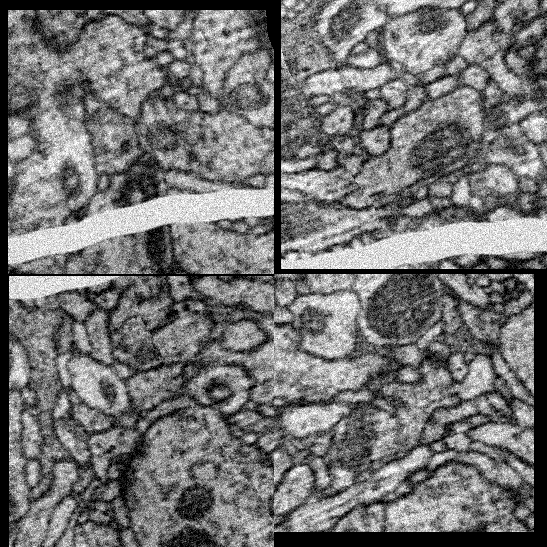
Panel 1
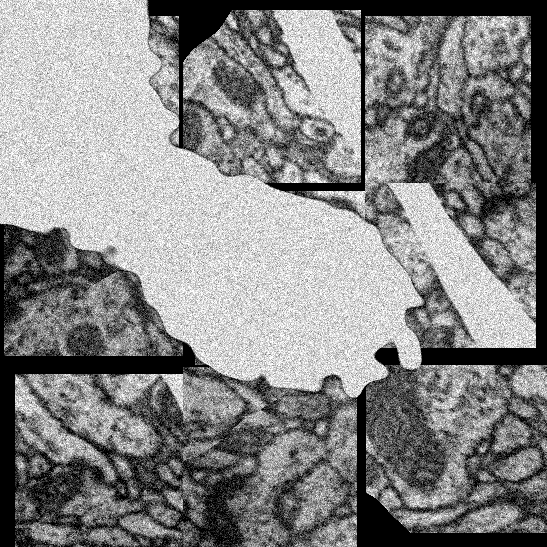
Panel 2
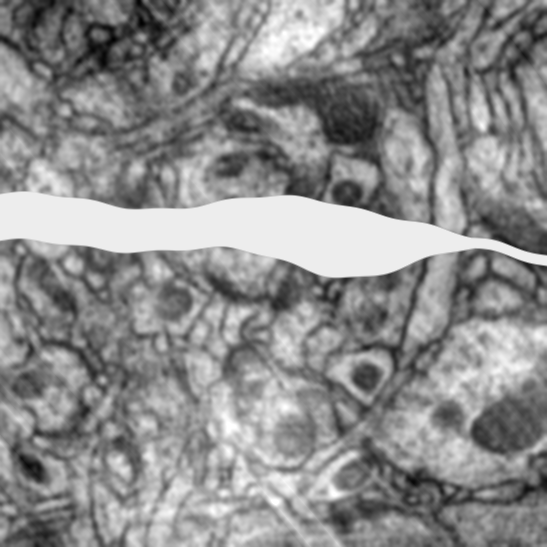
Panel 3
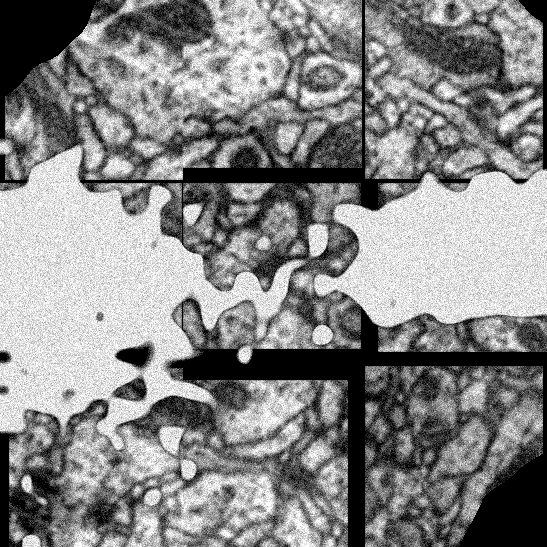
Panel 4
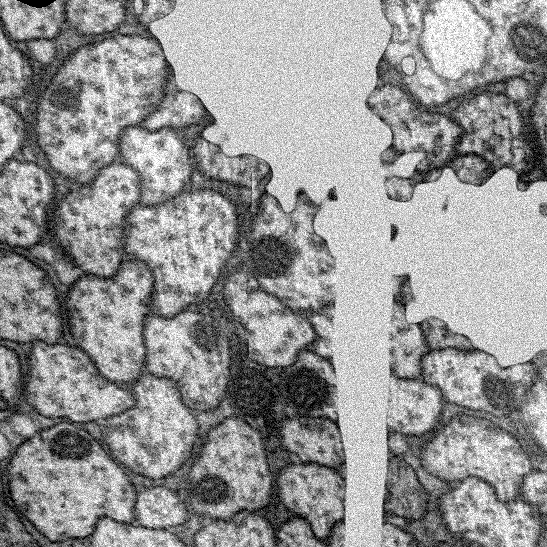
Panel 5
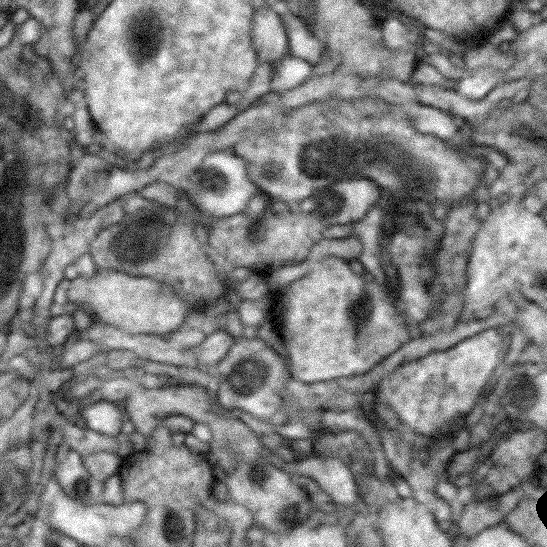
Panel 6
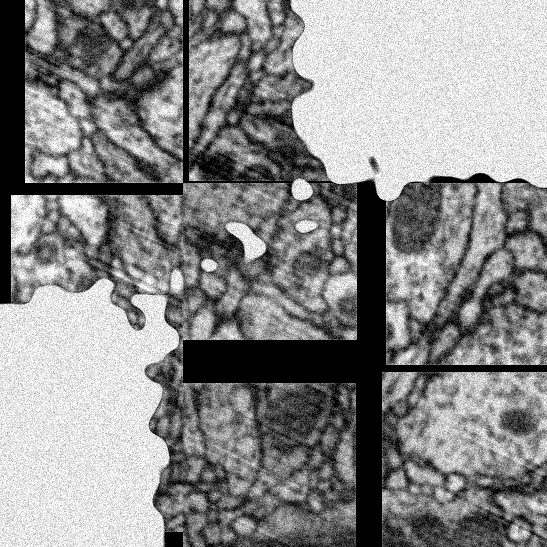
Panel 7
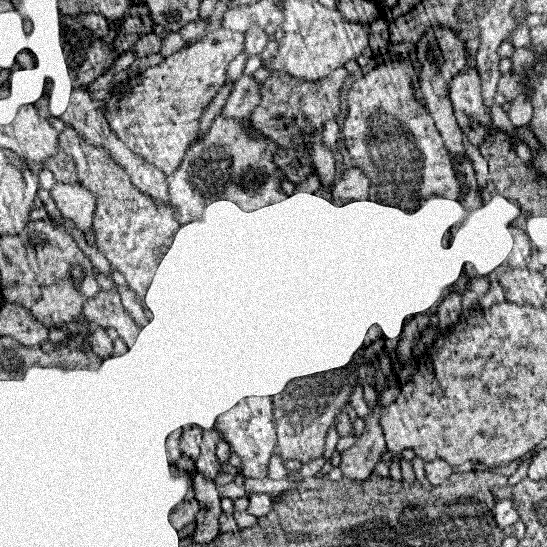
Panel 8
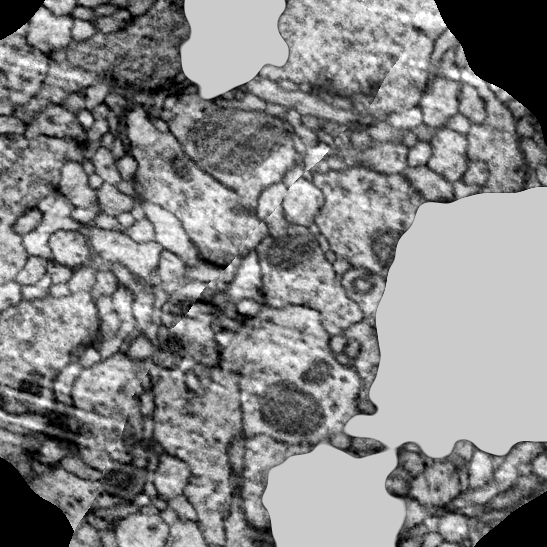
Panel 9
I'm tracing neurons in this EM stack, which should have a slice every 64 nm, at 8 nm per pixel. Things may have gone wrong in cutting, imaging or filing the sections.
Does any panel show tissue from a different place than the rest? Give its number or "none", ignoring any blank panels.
5

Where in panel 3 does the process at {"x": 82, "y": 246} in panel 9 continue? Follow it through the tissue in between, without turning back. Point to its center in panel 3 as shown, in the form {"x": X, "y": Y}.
{"x": 117, "y": 461}

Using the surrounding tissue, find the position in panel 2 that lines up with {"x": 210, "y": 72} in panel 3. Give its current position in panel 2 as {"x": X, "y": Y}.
{"x": 474, "y": 129}

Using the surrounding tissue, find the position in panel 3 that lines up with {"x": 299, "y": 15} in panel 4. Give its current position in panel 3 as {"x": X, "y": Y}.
{"x": 415, "y": 502}

